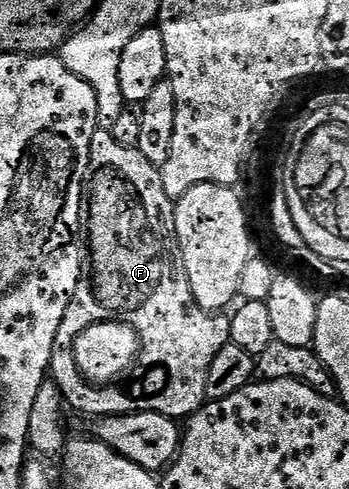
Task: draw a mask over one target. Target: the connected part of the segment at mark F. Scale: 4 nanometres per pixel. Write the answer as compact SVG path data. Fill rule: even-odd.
M97 128L94 139L90 143L90 163L88 164L88 173L84 177L84 201L86 208L82 213L82 236L86 242L86 268L80 275L80 282L74 291L74 299L70 303L70 307L66 307L62 327L58 327L58 335L54 339L51 380L56 382L57 387L63 393L63 400L69 408L71 406L80 413L92 415L94 419L128 413L161 413L173 419L187 419L201 405L205 404L206 371L210 371L210 363L214 363L214 355L218 355L218 351L222 351L222 347L230 344L230 323L227 316L220 313L207 313L194 299L194 291L190 291L190 279L186 275L186 263L182 259L182 251L176 234L176 207L173 197L166 195L166 187L162 187L160 169L154 163L150 163L150 159L146 159L146 155L142 155L139 149L122 147L122 143L118 143L118 139L114 139L114 135L109 130ZM104 321L120 321L122 324L128 324L140 337L139 358L134 365L134 372L136 371L140 376L140 382L130 386L129 389L122 390L118 388L118 385L93 384L84 377L75 363L75 341L92 324L101 324Z

